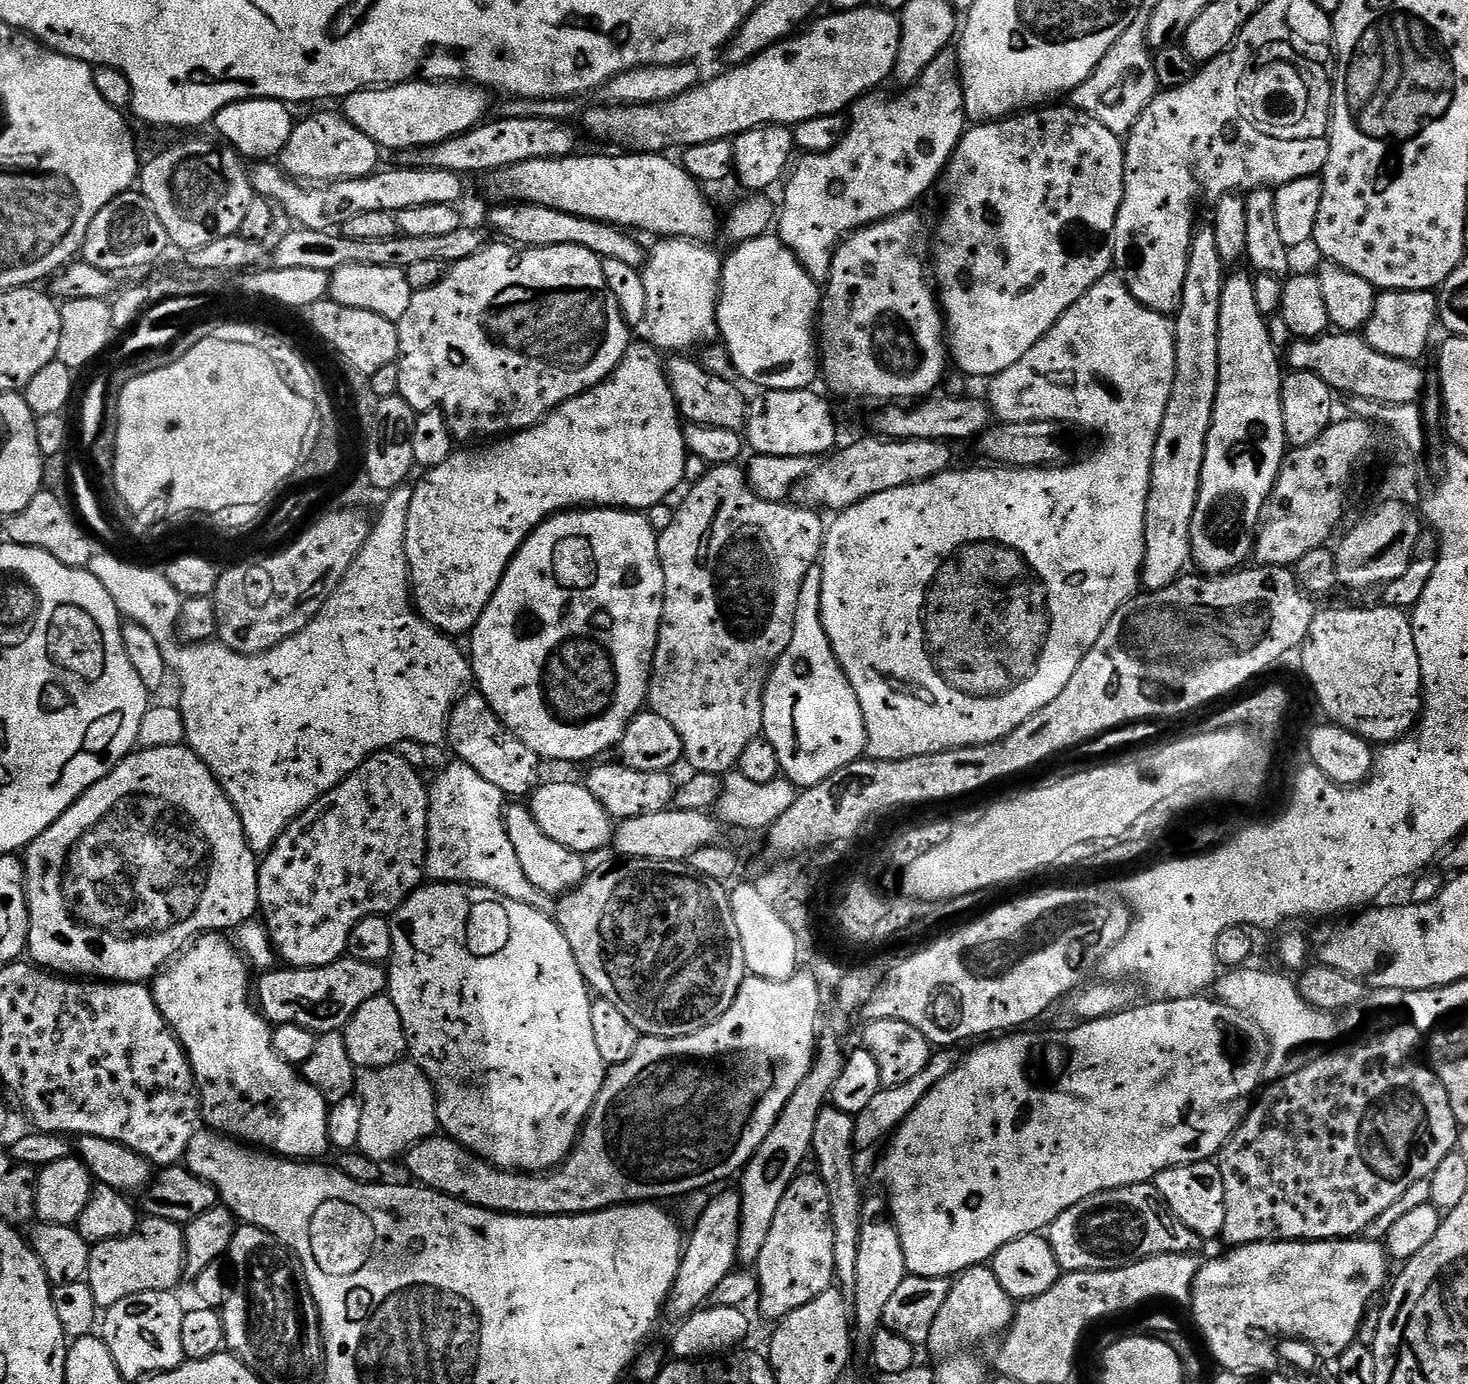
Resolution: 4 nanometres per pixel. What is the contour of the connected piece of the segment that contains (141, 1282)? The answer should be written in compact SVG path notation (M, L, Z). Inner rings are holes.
M157 1216L145 1219L131 1236L92 1245L86 1282L94 1290L97 1309L107 1310L130 1294L171 1292L179 1289L184 1275L184 1228Z

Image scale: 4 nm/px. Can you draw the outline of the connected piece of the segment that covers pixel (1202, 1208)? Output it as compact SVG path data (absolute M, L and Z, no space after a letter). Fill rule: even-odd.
M1203 1160L1193 1164L1176 1164L1159 1172L1154 1183L1166 1206L1183 1224L1190 1226L1194 1234L1198 1234L1206 1242L1212 1242L1215 1236L1217 1239L1223 1233L1226 1206L1219 1163Z

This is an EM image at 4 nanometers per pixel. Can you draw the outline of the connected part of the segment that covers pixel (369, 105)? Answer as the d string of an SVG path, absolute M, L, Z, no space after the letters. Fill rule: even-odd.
M419 79L407 84L364 88L361 92L345 96L342 115L381 149L427 148L430 144L441 144L461 136L481 123L490 112L488 96L485 89L467 82L429 82Z

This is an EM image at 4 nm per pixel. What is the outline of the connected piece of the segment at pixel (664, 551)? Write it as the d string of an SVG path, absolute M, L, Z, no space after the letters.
M717 464L688 492L688 497L680 504L676 517L665 526L658 536L658 554L664 575L664 618L660 621L660 633L656 651L652 654L652 678L648 682L647 707L654 714L662 714L682 738L684 760L692 767L693 773L705 772L711 776L727 774L739 765L742 750L750 742L761 739L764 730L764 688L772 667L782 658L786 646L790 646L790 634L794 634L794 614L798 610L798 592L802 590L802 578L809 570L817 567L824 551L825 521L820 521L821 513L807 506L797 506L792 502L771 504L763 500L748 485L743 467L736 464Z

